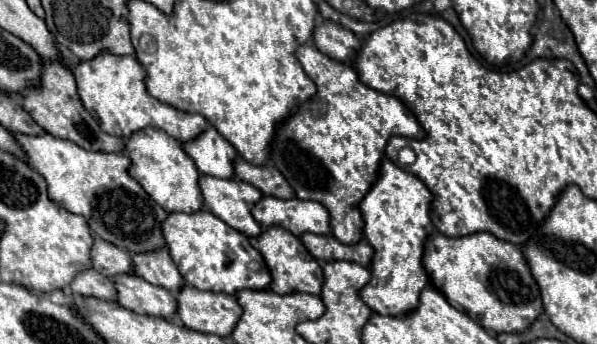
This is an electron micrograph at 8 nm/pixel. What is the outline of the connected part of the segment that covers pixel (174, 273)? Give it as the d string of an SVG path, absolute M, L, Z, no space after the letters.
M167 249L137 253L137 255L131 255L131 261L133 261L135 275L143 277L145 281L149 281L153 285L165 287L171 293L177 293L185 283L181 273L173 265Z

